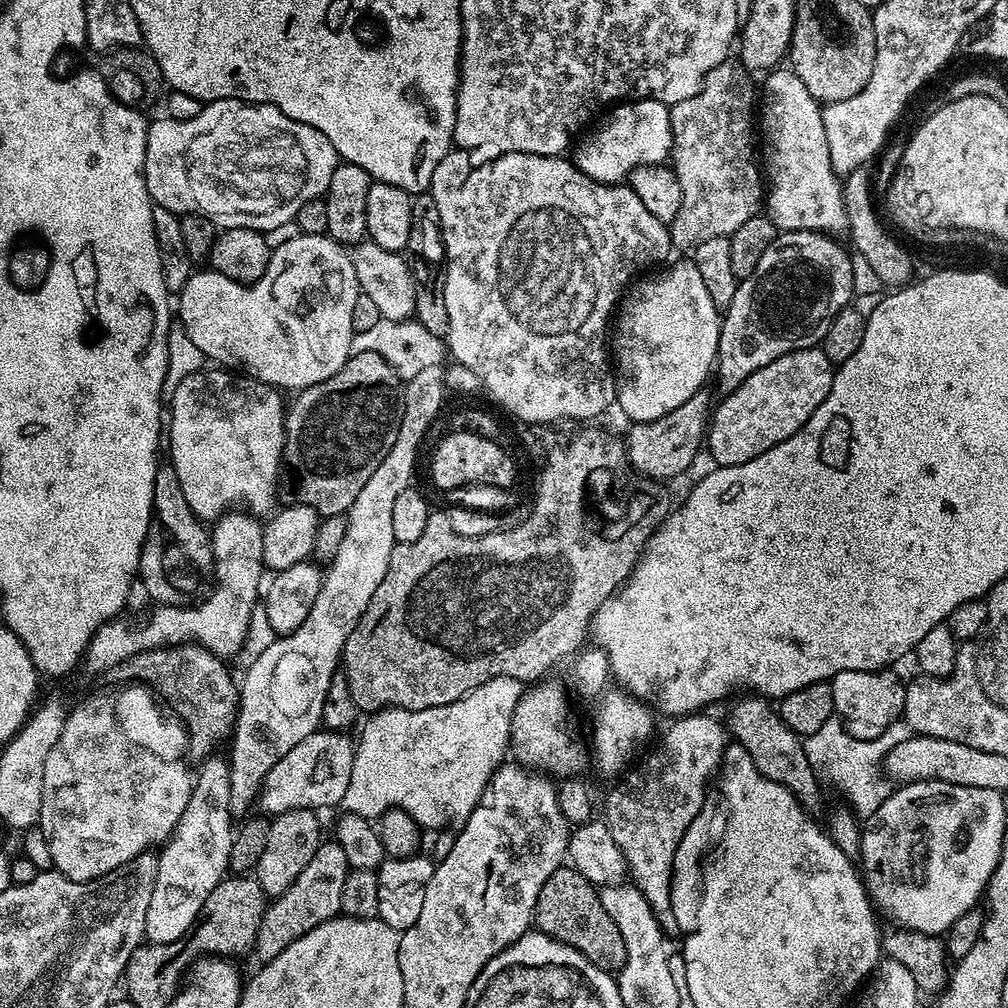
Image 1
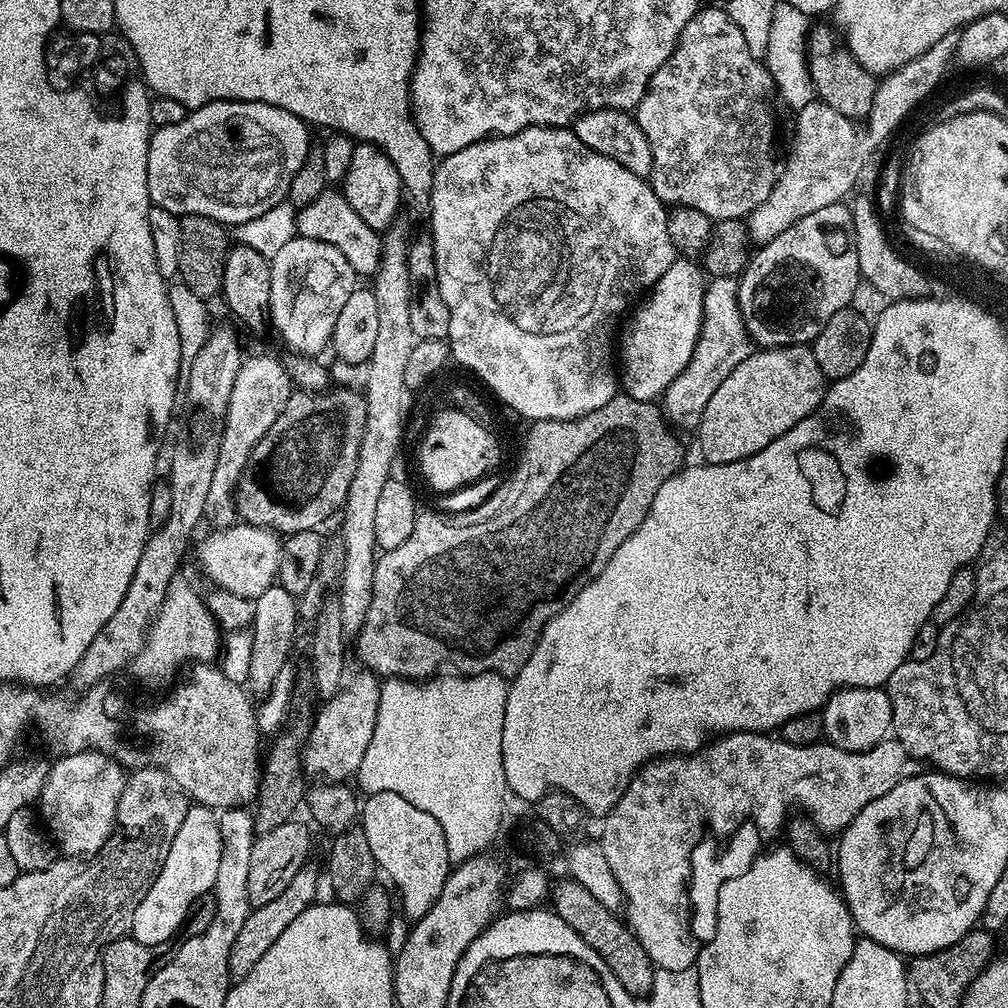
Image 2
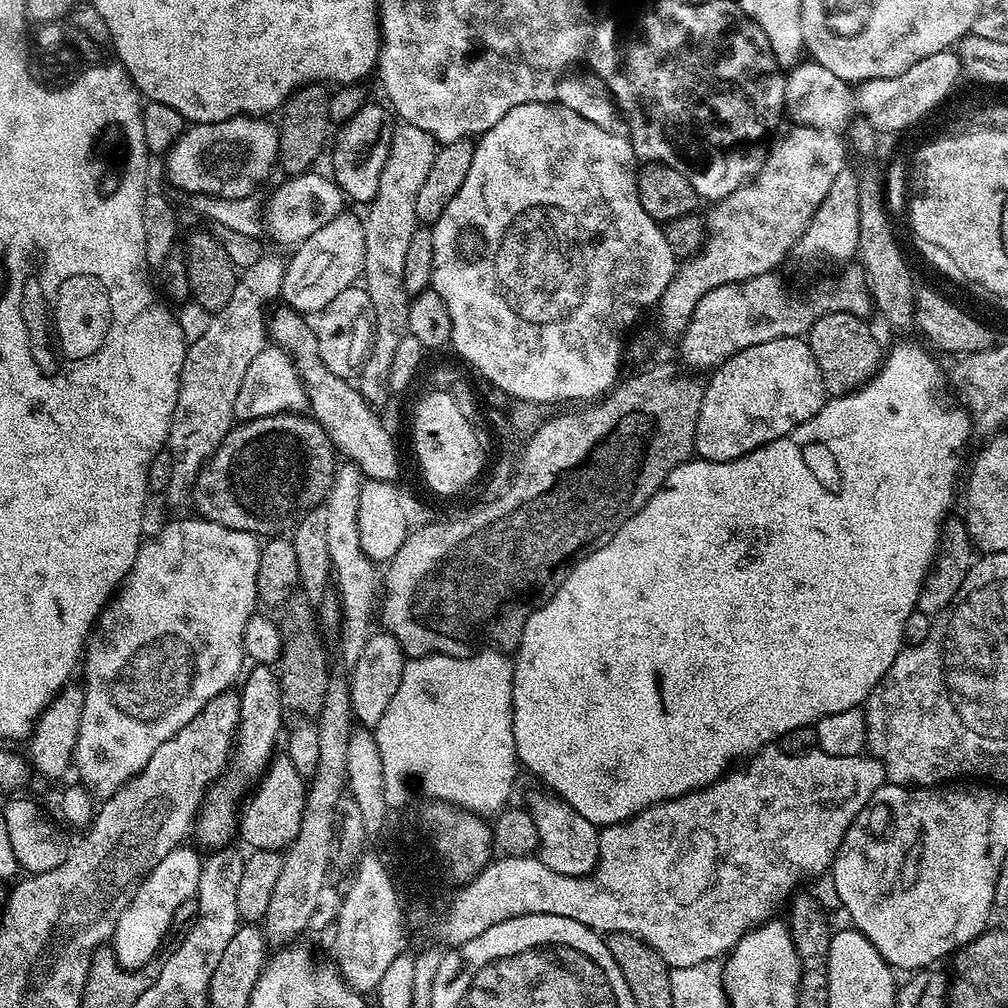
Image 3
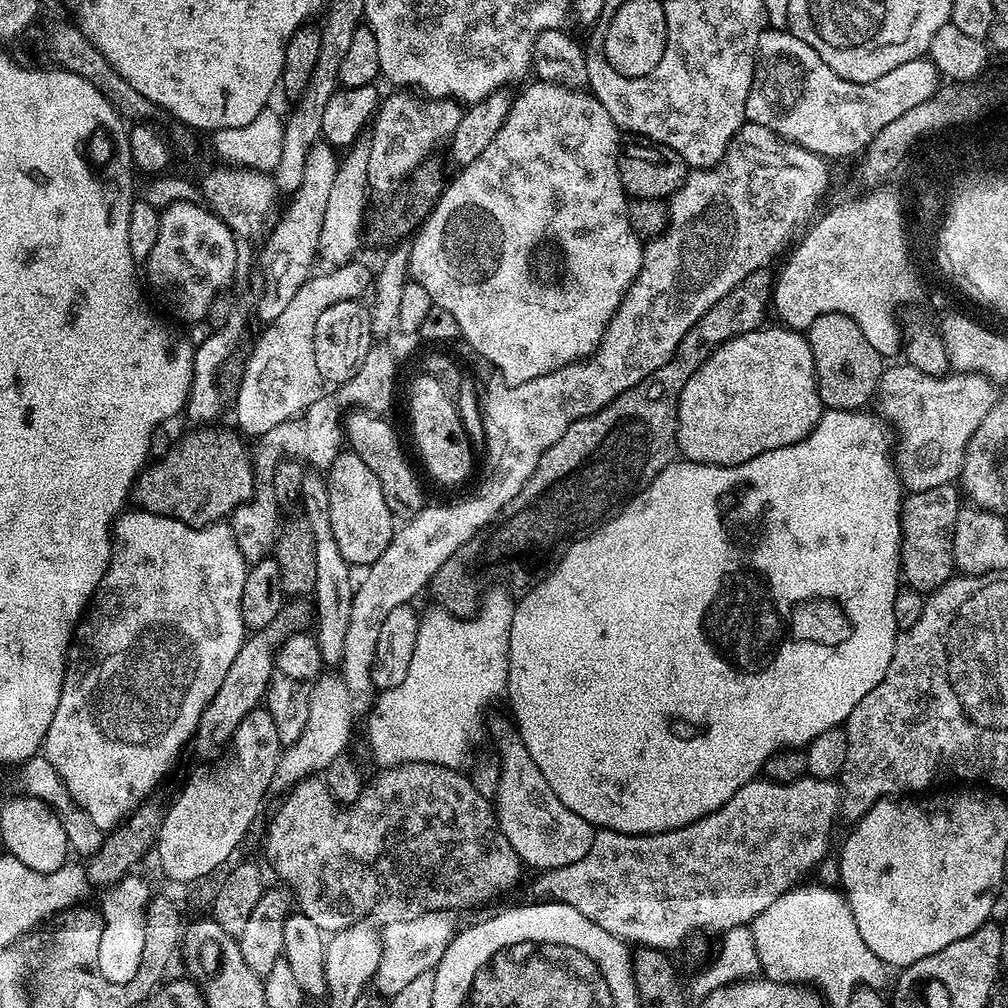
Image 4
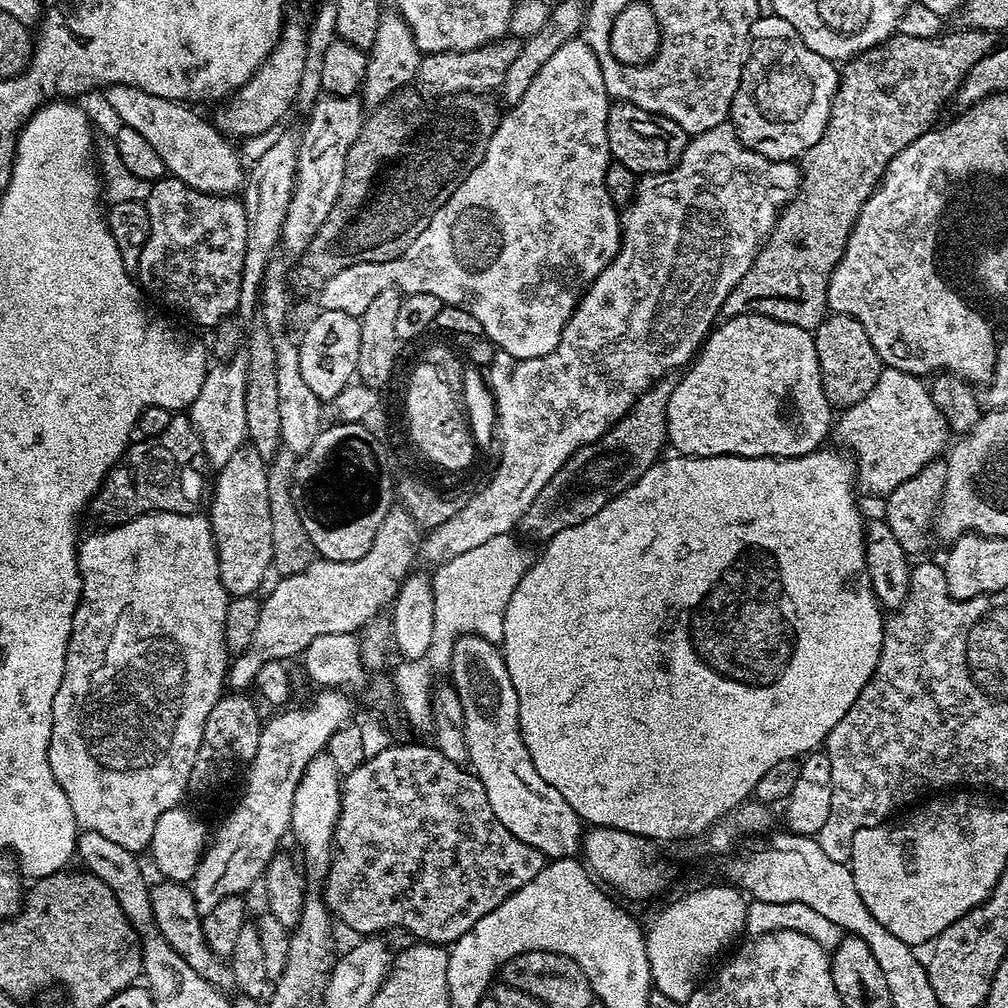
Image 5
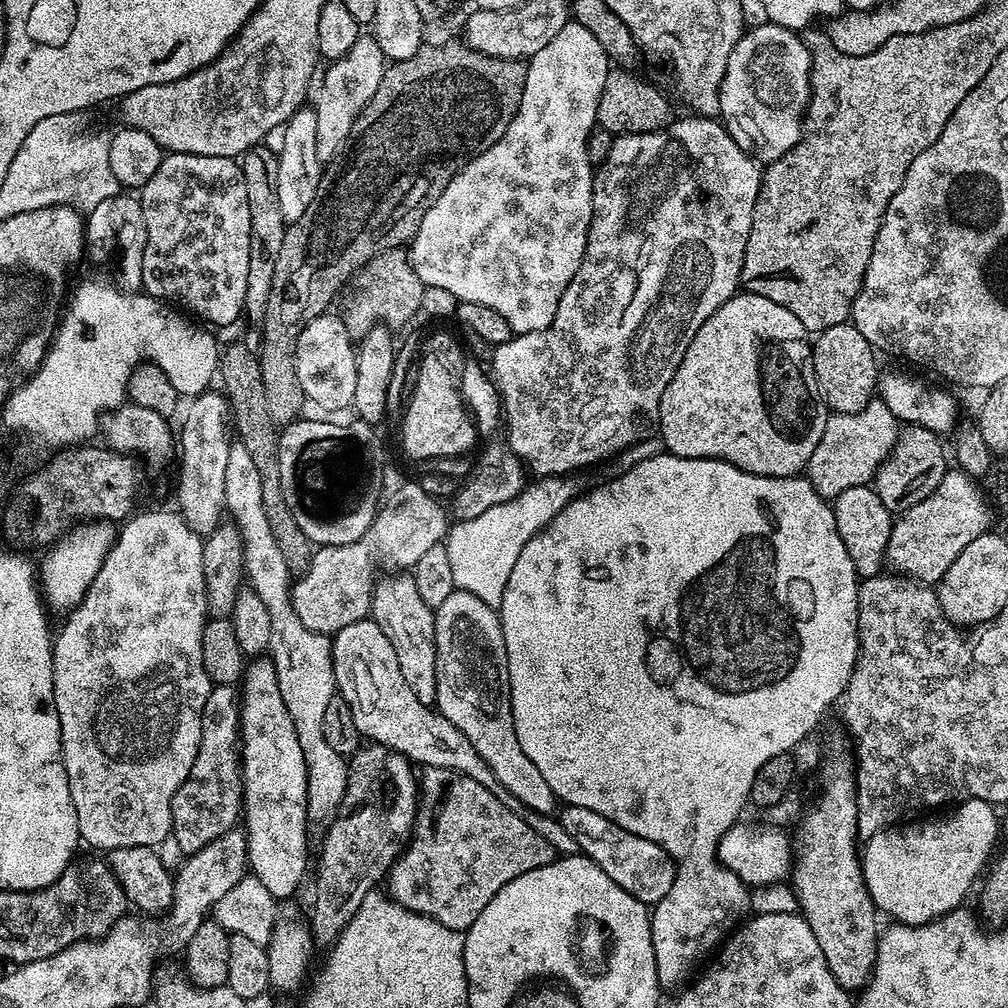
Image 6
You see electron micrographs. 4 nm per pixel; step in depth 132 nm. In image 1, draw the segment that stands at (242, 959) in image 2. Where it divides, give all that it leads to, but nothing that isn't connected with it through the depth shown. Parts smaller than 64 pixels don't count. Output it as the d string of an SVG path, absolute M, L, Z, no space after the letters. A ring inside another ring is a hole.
M335 842L321 843L314 858L306 862L306 870L302 870L302 874L294 878L292 885L265 907L262 922L258 922L254 945L257 961L267 962L278 958L278 954L282 954L282 950L286 950L290 942L296 942L298 938L302 938L302 934L314 930L314 926L341 915L342 882L348 877L349 871L348 859L342 846Z

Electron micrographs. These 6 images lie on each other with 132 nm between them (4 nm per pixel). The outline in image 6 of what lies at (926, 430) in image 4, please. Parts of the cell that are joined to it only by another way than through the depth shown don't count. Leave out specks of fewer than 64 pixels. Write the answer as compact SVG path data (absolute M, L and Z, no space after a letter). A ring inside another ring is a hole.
M873 398L858 414L829 415L826 430L822 430L822 438L818 438L818 446L814 446L814 454L810 454L810 462L806 469L806 480L825 498L834 498L842 494L842 490L850 490L850 486L871 485L884 459L892 453L896 439L900 436L902 424L890 412L886 402Z

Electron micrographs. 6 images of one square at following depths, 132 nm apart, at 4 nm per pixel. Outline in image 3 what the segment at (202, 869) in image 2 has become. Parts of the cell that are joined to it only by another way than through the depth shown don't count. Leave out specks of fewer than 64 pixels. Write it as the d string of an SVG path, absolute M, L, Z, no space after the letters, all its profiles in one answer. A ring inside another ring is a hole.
M179 844L166 854L139 884L138 891L132 895L126 910L115 924L110 946L117 962L128 971L136 971L157 957L156 952L162 940L167 937L169 926L172 924L174 910L182 902L195 897L203 861L199 851L195 847L192 848Z

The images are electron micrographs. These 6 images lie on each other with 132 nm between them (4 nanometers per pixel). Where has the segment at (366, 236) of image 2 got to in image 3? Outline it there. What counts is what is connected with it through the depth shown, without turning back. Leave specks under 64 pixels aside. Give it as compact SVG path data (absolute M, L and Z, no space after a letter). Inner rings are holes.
M309 170L301 176L285 179L286 182L281 188L273 190L268 205L262 208L262 215L263 227L267 235L272 235L274 243L298 245L306 238L310 238L310 234L322 230L322 226L326 226L328 222L338 218L345 211L344 193L336 185L335 180L327 175L324 176L319 176L316 170Z

